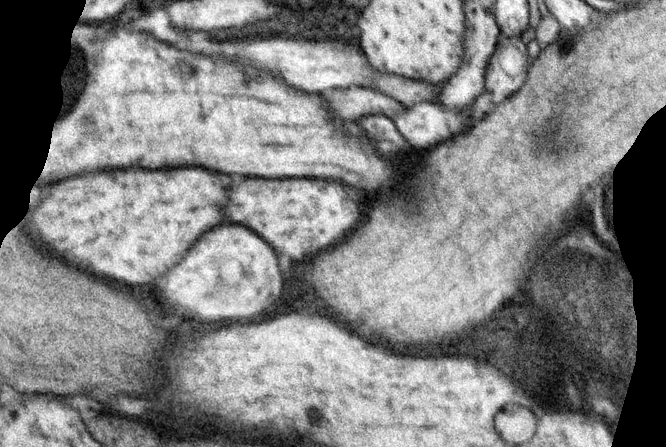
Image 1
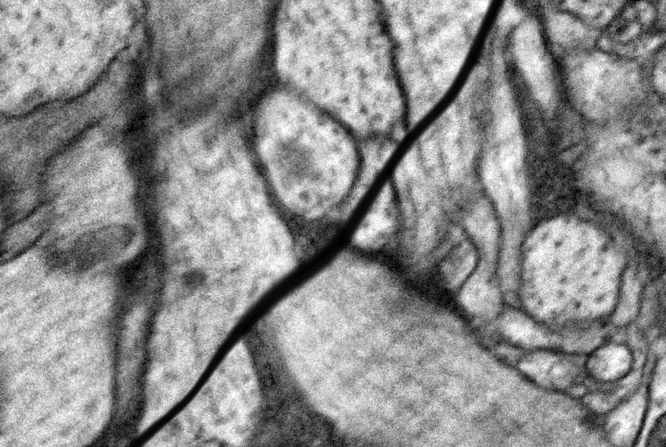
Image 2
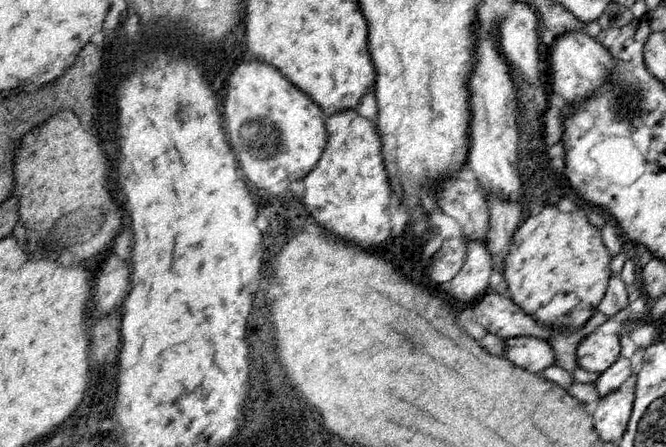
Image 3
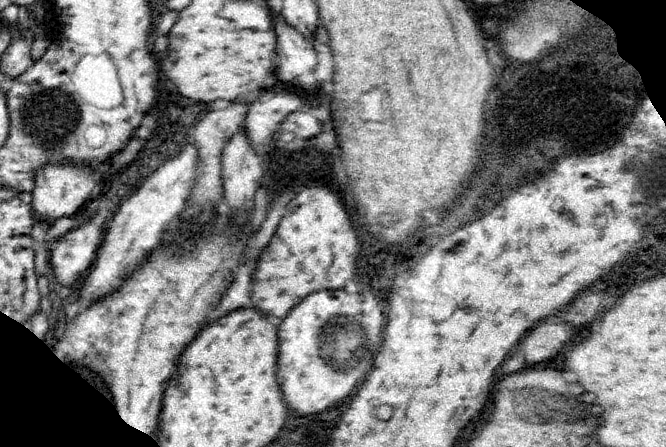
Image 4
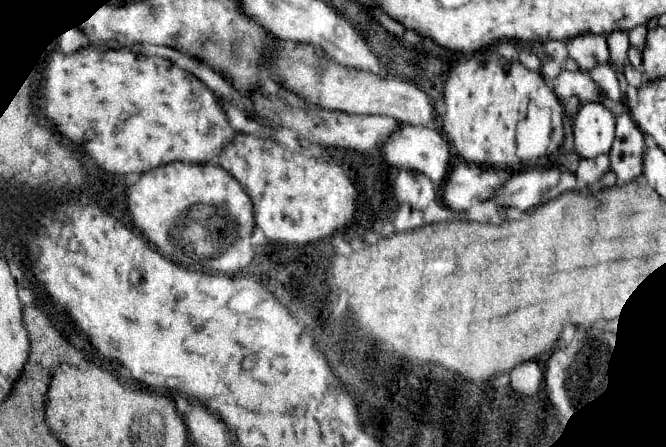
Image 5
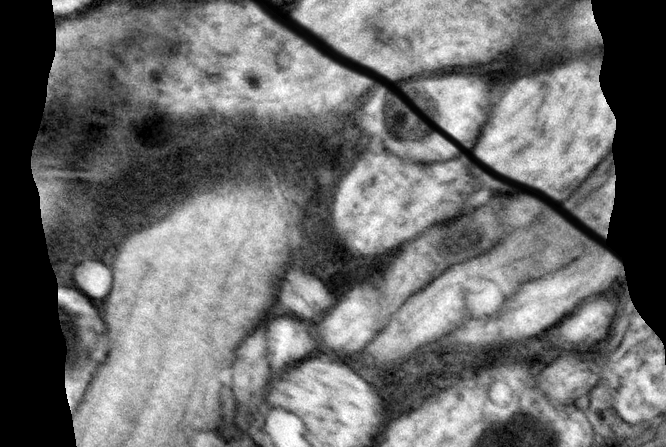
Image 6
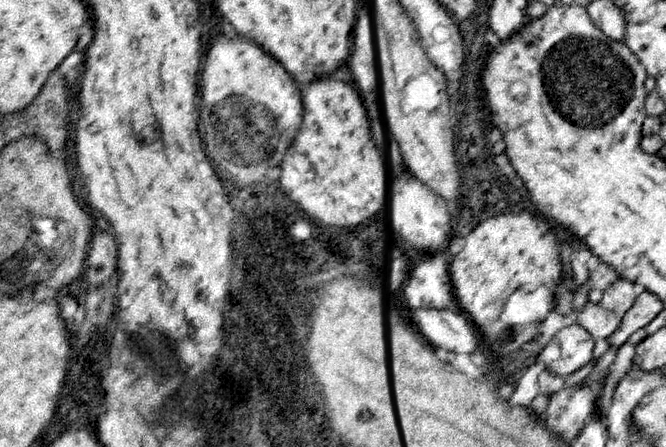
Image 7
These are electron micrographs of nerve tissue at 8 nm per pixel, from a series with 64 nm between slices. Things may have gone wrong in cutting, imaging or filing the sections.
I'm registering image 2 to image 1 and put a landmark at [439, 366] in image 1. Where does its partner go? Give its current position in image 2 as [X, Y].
[248, 372]

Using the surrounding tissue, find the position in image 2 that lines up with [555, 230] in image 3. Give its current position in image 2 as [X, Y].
[564, 240]

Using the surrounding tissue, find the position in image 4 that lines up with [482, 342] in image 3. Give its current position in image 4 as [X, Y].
[321, 42]

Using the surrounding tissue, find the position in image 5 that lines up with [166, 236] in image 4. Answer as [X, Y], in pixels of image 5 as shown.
[308, 54]

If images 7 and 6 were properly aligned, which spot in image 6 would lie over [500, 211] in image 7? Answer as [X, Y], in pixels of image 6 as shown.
[375, 393]

